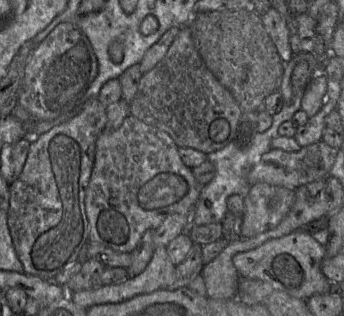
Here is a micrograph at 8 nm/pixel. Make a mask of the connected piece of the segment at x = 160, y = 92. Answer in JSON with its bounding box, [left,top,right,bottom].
[130,26,242,154]

